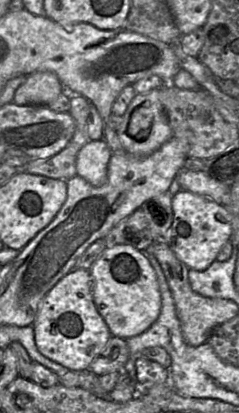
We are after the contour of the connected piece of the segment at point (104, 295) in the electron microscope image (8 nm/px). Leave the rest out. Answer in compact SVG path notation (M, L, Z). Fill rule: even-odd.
M129 245L107 247L89 270L91 293L97 311L112 336L127 339L145 332L158 318L161 295L147 254Z

